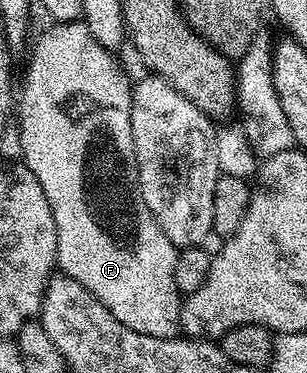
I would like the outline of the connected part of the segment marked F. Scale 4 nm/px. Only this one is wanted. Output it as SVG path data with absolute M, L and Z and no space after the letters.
M82 21L57 22L41 37L32 51L32 60L28 63L28 84L24 92L18 95L18 115L20 111L20 151L22 162L38 177L38 185L42 185L42 193L46 193L46 201L50 201L50 213L54 213L54 225L58 229L58 249L56 250L56 261L59 270L68 275L78 285L90 289L110 313L122 325L134 329L134 333L146 333L150 337L173 338L180 331L180 305L182 296L180 290L174 285L174 261L178 248L162 233L158 221L146 209L146 201L142 201L142 193L138 185L138 169L136 168L136 154L134 153L134 133L130 125L130 109L132 108L133 84L128 83L126 76L120 72L116 59L109 48L102 46L93 37L90 29Z

